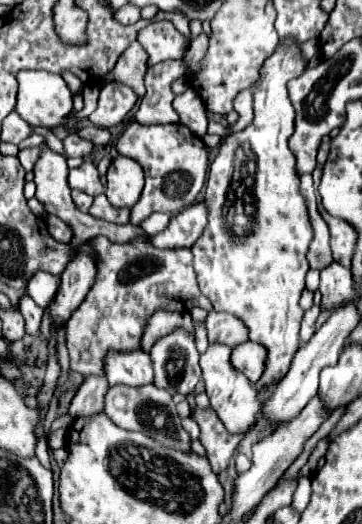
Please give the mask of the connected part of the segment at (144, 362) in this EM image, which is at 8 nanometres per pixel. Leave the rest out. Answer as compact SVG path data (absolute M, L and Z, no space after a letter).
M108 350L104 356L104 376L110 386L142 386L152 382L154 370L150 364L150 356L142 350Z

